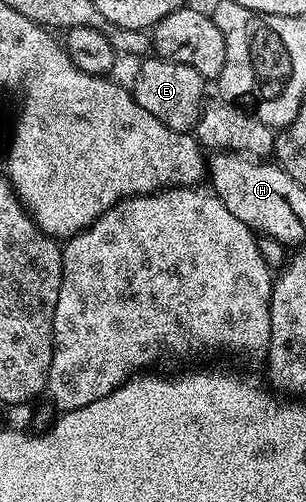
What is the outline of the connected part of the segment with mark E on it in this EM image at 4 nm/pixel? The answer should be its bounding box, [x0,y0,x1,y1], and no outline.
[131,56,206,131]

